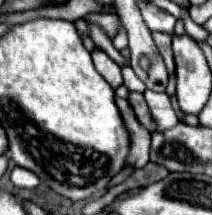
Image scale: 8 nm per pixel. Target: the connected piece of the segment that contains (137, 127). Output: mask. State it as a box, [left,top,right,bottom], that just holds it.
[117,99,151,167]

